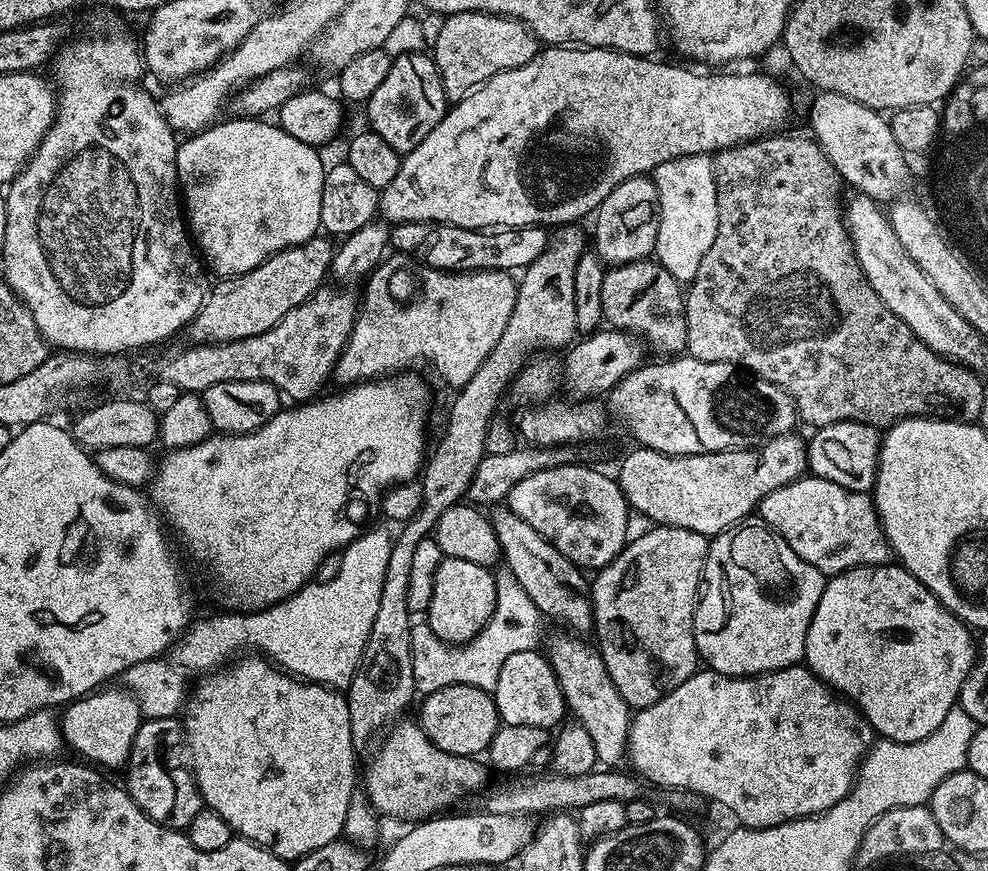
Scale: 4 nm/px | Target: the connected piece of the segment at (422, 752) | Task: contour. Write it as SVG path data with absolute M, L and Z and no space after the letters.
M408 718L401 719L379 744L380 749L373 754L368 769L365 772L363 769L362 791L381 817L393 816L396 820L412 822L426 820L456 806L451 804L458 803L463 796L485 787L489 769L483 763L480 765L479 759L438 750L438 746L426 738L419 723L412 721L411 724Z

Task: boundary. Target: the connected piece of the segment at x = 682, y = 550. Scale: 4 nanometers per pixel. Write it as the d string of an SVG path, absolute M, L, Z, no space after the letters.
M653 525L650 530L636 537L636 535L625 545L623 551L610 561L604 568L595 573L596 581L593 579L590 584L592 594L592 622L594 625L595 643L603 658L603 664L610 674L616 689L620 692L623 700L634 710L653 705L654 702L662 699L670 690L676 688L686 678L693 675L698 668L698 657L696 654L696 643L693 638L693 614L696 612L696 601L699 597L700 587L704 571L705 558L708 557L709 537L698 534L697 531L684 530L682 527L670 527L668 525Z

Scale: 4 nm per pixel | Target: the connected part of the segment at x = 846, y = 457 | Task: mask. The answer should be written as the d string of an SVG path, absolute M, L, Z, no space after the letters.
M853 420L834 422L811 433L808 445L807 471L826 482L834 482L846 490L855 492L873 491L876 482L876 467L880 464L881 433L877 425L863 424Z

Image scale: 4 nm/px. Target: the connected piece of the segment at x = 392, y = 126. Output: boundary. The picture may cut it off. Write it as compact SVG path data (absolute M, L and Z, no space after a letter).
M404 52L397 55L390 66L390 74L386 74L382 86L374 90L374 94L367 100L368 120L371 131L380 135L389 146L394 146L394 150L401 154L413 152L442 122L442 118L447 114L450 101L446 98L442 78L436 69L436 62L431 55L420 52Z

